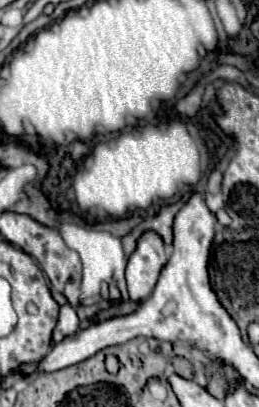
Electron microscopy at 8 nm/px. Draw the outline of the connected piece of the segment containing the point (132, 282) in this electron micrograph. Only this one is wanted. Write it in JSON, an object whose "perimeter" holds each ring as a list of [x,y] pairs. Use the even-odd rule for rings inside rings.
{"perimeter":[[[145,231],[127,261],[127,289],[133,301],[143,301],[155,287],[163,265],[167,263],[165,243],[155,231]]]}

